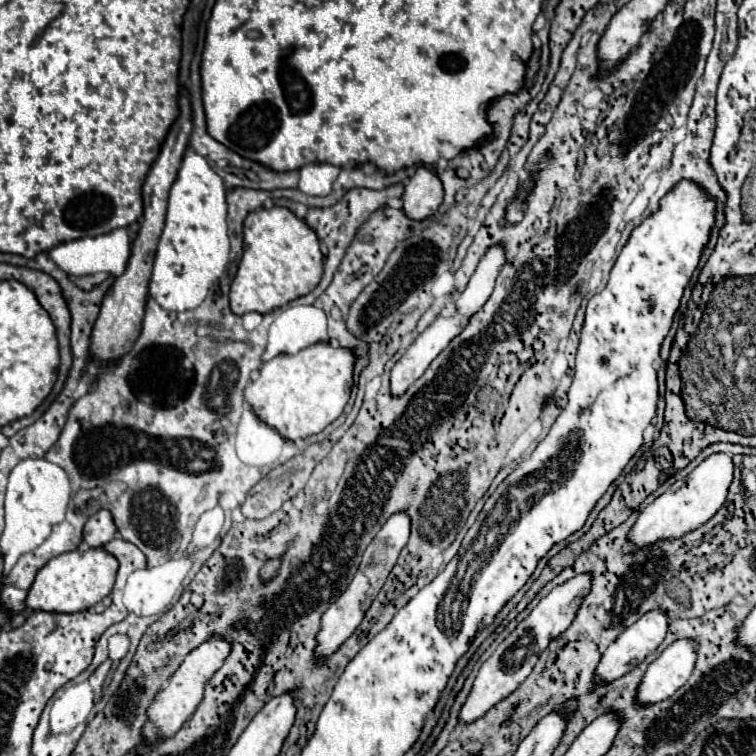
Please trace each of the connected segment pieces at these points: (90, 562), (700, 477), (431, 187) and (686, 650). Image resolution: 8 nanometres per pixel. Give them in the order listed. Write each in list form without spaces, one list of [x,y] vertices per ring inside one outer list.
[[[86,548],[64,552],[52,560],[48,560],[28,592],[28,608],[44,610],[44,612],[80,612],[98,604],[104,596],[112,592],[116,580],[118,560],[106,552],[104,548]]]
[[[718,452],[718,454],[708,456],[684,478],[682,488],[664,492],[662,496],[658,496],[650,506],[646,506],[640,512],[634,528],[628,534],[628,540],[634,544],[634,548],[644,548],[656,540],[680,538],[686,532],[700,528],[724,504],[730,482],[732,482],[732,472],[734,472],[734,464],[728,454]]]
[[[420,166],[404,188],[402,210],[408,218],[424,220],[438,210],[438,206],[442,204],[442,198],[444,198],[442,180],[428,168]]]
[[[680,638],[662,650],[638,686],[638,700],[642,704],[662,702],[684,686],[696,664],[696,646],[692,638]]]

